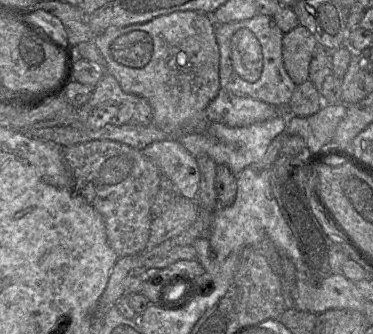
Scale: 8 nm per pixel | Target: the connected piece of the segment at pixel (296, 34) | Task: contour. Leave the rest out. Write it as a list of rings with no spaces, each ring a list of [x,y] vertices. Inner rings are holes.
[[[300,24],[284,33],[283,63],[289,77],[296,85],[309,80],[309,66],[317,44],[314,35]]]

